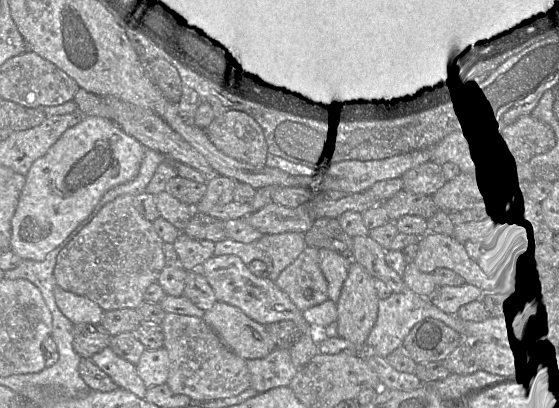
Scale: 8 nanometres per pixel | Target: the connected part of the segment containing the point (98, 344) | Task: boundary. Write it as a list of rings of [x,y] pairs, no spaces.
[[[79,323],[73,325],[73,349],[82,358],[91,358],[94,354],[109,346],[111,335],[101,323]]]

